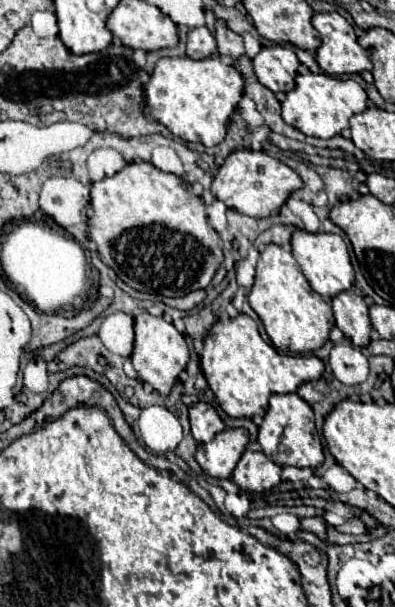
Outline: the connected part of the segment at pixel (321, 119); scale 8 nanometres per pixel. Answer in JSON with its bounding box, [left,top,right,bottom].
[282,74,368,138]

